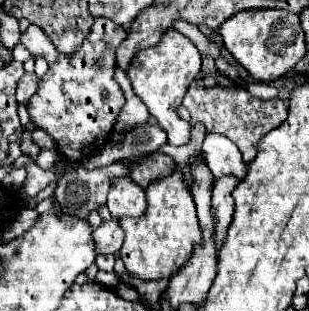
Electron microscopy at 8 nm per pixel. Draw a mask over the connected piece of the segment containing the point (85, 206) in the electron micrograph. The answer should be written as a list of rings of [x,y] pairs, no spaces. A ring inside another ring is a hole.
[[[122,161],[94,171],[88,171],[84,167],[78,167],[76,171],[66,169],[56,187],[60,209],[70,217],[88,219],[92,211],[98,211],[102,205],[106,205],[110,179],[122,175],[128,175],[128,169]]]

